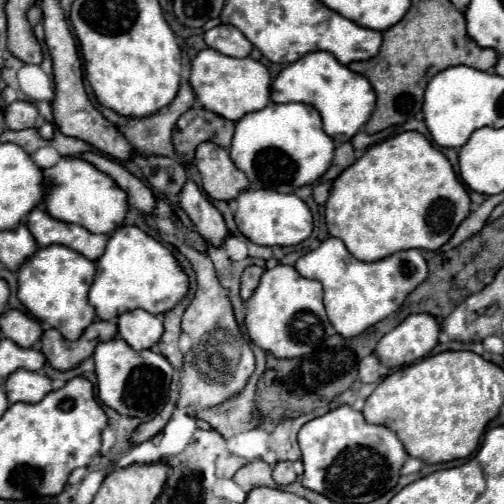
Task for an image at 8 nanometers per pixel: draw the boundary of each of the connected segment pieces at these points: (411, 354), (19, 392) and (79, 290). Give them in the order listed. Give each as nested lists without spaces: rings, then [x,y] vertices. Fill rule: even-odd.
[[[410,315],[378,341],[374,355],[390,369],[410,365],[436,347],[438,333],[438,321],[432,315]]]
[[[14,371],[8,381],[4,383],[4,391],[8,395],[10,403],[38,403],[52,391],[50,379],[42,373],[32,373],[32,371]]]
[[[64,245],[38,249],[28,265],[18,271],[18,299],[38,319],[58,329],[64,339],[78,339],[96,321],[96,311],[88,303],[88,289],[96,273],[96,263]]]

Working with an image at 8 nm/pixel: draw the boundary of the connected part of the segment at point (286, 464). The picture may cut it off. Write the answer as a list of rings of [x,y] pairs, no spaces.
[[[280,461],[274,467],[274,481],[278,485],[290,485],[296,481],[296,473],[292,469],[292,461]]]

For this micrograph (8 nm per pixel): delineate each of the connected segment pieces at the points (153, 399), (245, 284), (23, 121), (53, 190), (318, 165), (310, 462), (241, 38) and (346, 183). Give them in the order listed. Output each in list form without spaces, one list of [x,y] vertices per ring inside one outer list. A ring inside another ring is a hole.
[[[116,337],[96,345],[94,363],[98,377],[98,397],[106,407],[118,411],[120,415],[146,419],[166,403],[174,369],[160,353],[150,349],[134,351],[124,339]]]
[[[250,265],[244,269],[242,277],[240,277],[240,295],[244,301],[248,301],[254,293],[254,289],[258,287],[258,281],[260,281],[260,275],[262,275],[262,267],[258,265]]]
[[[14,101],[6,107],[6,127],[12,131],[36,127],[38,121],[40,113],[32,101]]]
[[[62,157],[54,167],[44,169],[46,183],[46,209],[52,217],[64,223],[76,223],[90,233],[112,233],[120,227],[128,213],[128,195],[116,187],[114,179],[108,179],[102,171],[96,171],[88,161],[76,157]]]
[[[270,103],[260,111],[244,115],[236,121],[236,133],[230,147],[230,157],[240,171],[250,179],[250,189],[274,189],[280,193],[292,193],[298,187],[316,183],[332,163],[334,141],[324,133],[320,113],[306,103]]]
[[[340,405],[328,411],[326,415],[308,421],[298,431],[298,443],[302,451],[302,463],[304,463],[302,485],[320,495],[328,495],[328,499],[338,503],[370,503],[382,497],[386,491],[390,491],[398,483],[400,469],[408,457],[408,453],[404,451],[400,439],[396,437],[392,429],[384,425],[366,423],[364,415],[348,405]]]
[[[222,23],[222,25],[206,31],[204,41],[208,47],[212,47],[228,57],[248,57],[252,51],[252,43],[246,39],[246,35],[228,23]]]
[[[406,131],[370,147],[354,165],[340,173],[326,201],[326,225],[330,235],[342,239],[356,259],[368,263],[386,259],[402,249],[436,251],[454,235],[468,215],[468,189],[458,181],[446,155],[418,131]]]

